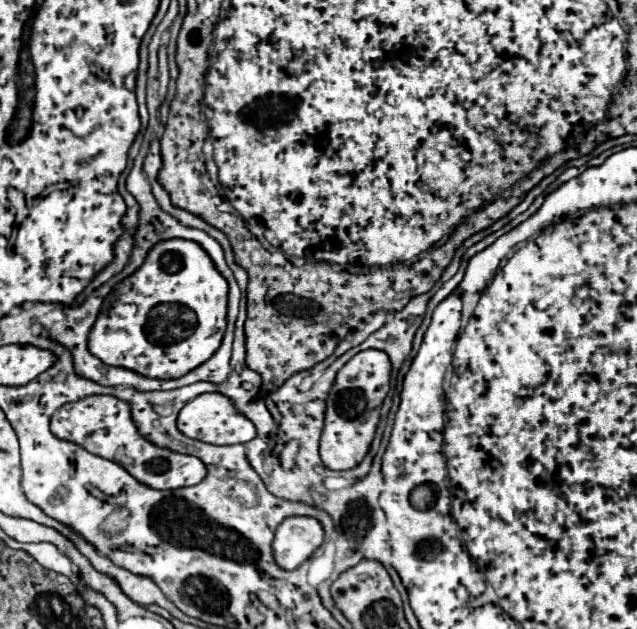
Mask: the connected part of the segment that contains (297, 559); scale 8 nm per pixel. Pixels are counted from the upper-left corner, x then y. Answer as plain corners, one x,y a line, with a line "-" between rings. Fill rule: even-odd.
312,517
284,519
274,535
272,551
280,569
294,571
322,545
322,525

